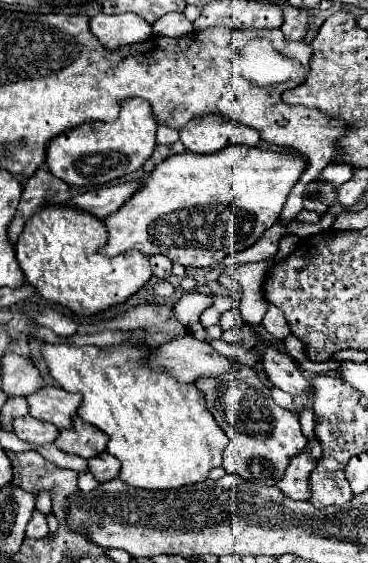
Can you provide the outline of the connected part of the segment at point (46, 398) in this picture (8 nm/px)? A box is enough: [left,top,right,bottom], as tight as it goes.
[28,387,80,429]

